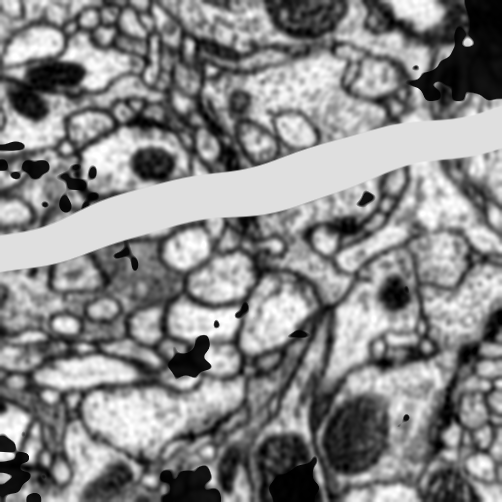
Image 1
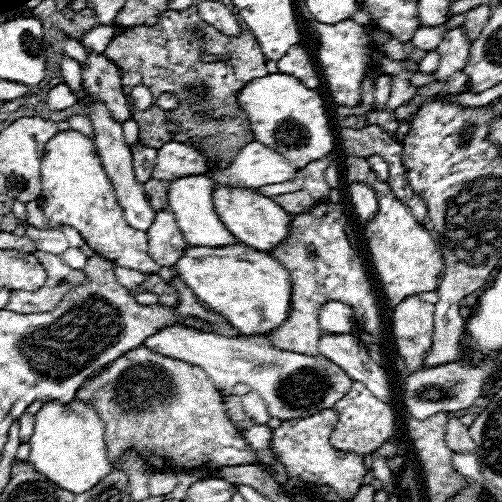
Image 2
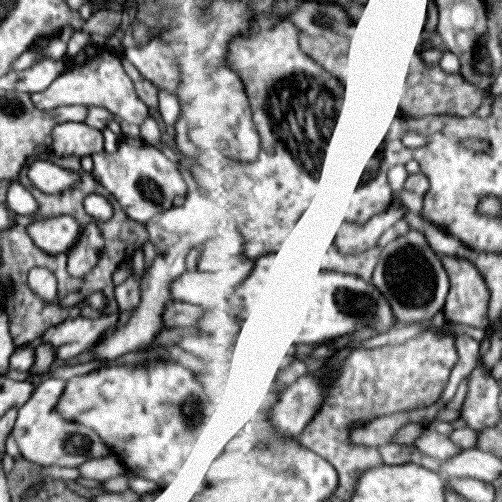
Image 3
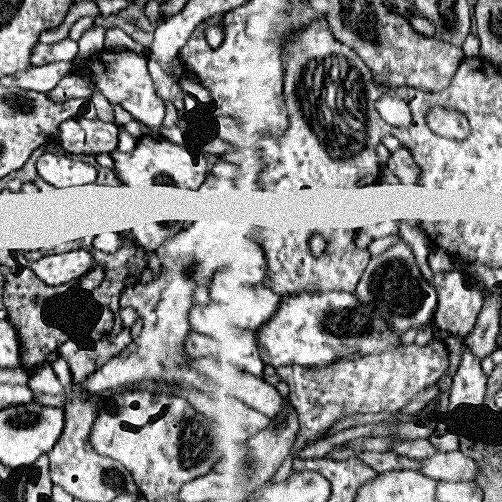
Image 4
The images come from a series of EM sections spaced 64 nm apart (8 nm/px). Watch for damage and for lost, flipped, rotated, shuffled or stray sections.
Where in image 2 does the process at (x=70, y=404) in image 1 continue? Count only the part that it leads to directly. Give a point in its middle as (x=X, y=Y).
(x=81, y=124)

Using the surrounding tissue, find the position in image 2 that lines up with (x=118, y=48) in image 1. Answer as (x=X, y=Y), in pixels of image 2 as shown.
(x=358, y=72)

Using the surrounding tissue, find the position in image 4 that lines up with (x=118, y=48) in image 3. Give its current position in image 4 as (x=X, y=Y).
(x=140, y=50)

